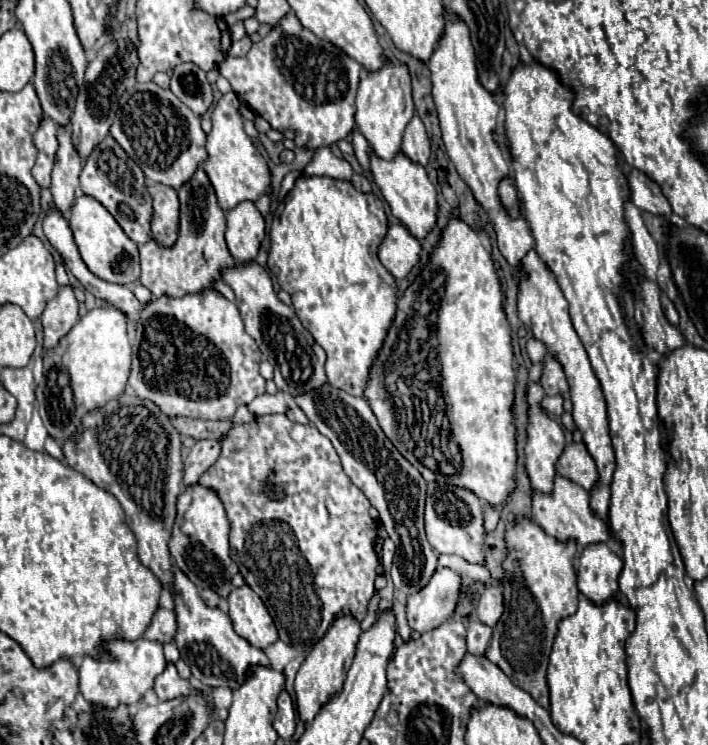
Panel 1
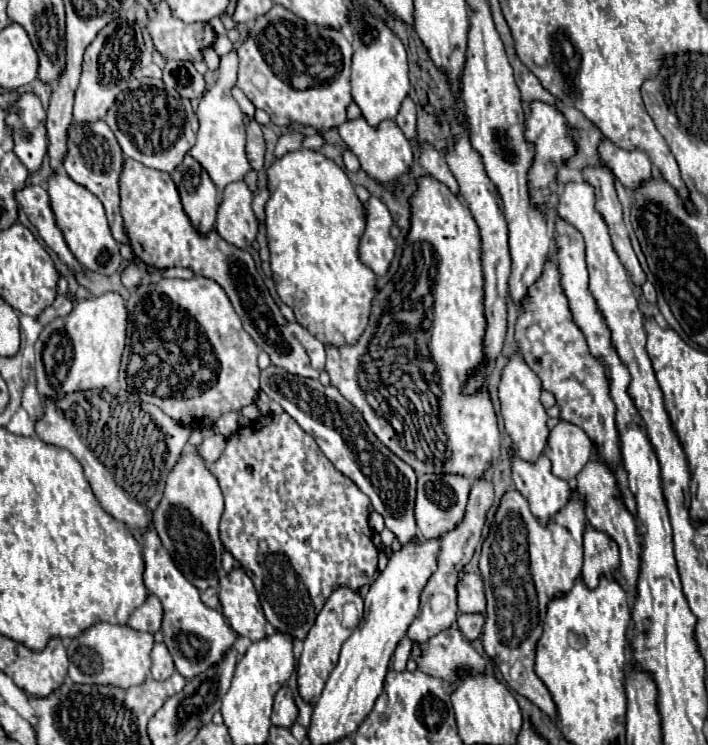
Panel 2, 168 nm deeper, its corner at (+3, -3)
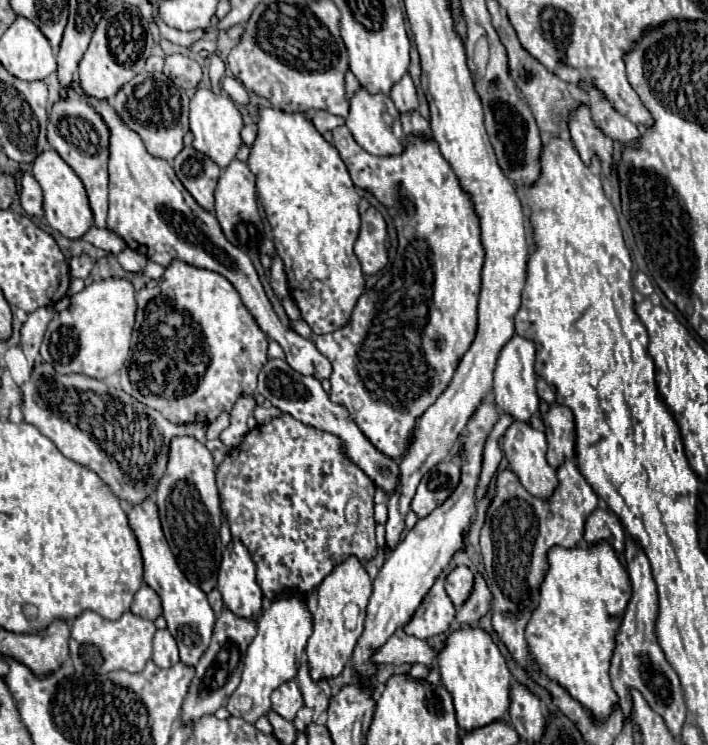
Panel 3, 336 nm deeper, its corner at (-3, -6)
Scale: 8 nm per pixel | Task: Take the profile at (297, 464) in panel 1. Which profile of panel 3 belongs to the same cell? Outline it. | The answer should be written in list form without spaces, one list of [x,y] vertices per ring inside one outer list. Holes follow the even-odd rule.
[[[282,414],[244,436],[242,444],[234,448],[216,470],[216,484],[232,536],[250,550],[256,564],[256,582],[268,600],[292,592],[310,596],[314,586],[320,586],[332,568],[342,564],[348,556],[354,554],[362,562],[376,556],[374,482],[344,454],[340,438],[330,432],[322,432],[290,418],[290,414]]]

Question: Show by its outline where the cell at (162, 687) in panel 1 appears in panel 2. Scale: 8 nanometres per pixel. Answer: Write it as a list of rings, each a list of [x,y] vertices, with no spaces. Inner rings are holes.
[[[156,643],[152,649],[152,679],[166,681],[176,671],[174,661],[164,643]]]

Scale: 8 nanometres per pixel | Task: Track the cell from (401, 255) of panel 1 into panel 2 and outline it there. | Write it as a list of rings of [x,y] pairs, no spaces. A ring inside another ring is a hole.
[[[370,197],[366,213],[368,223],[360,241],[360,257],[376,275],[386,275],[396,253],[396,243],[390,235],[392,217],[386,205],[380,203],[376,197]]]

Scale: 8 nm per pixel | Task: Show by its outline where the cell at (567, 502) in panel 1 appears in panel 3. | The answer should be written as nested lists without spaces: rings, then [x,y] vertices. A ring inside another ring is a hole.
[[[514,420],[510,424],[510,428],[504,432],[502,450],[510,462],[510,468],[516,472],[522,486],[526,486],[526,490],[530,494],[534,494],[538,498],[548,498],[554,492],[554,486],[558,486],[558,478],[556,478],[556,470],[550,468],[550,464],[546,462],[546,436],[544,436],[544,432],[532,428],[526,422]]]

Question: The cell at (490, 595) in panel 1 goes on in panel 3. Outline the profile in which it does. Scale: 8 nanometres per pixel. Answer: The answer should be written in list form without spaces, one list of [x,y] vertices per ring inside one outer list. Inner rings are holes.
[[[456,566],[452,572],[444,576],[444,590],[454,602],[454,606],[462,606],[462,602],[466,602],[470,586],[474,586],[474,574],[466,566]]]

